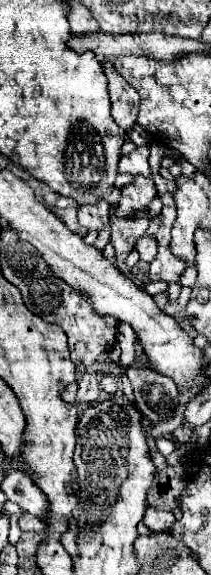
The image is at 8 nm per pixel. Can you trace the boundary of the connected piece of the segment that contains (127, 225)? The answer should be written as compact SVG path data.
M116 204L110 208L110 242L116 250L118 264L122 264L126 260L126 256L134 250L136 240L146 232L146 224L150 224L146 218L118 220Z

